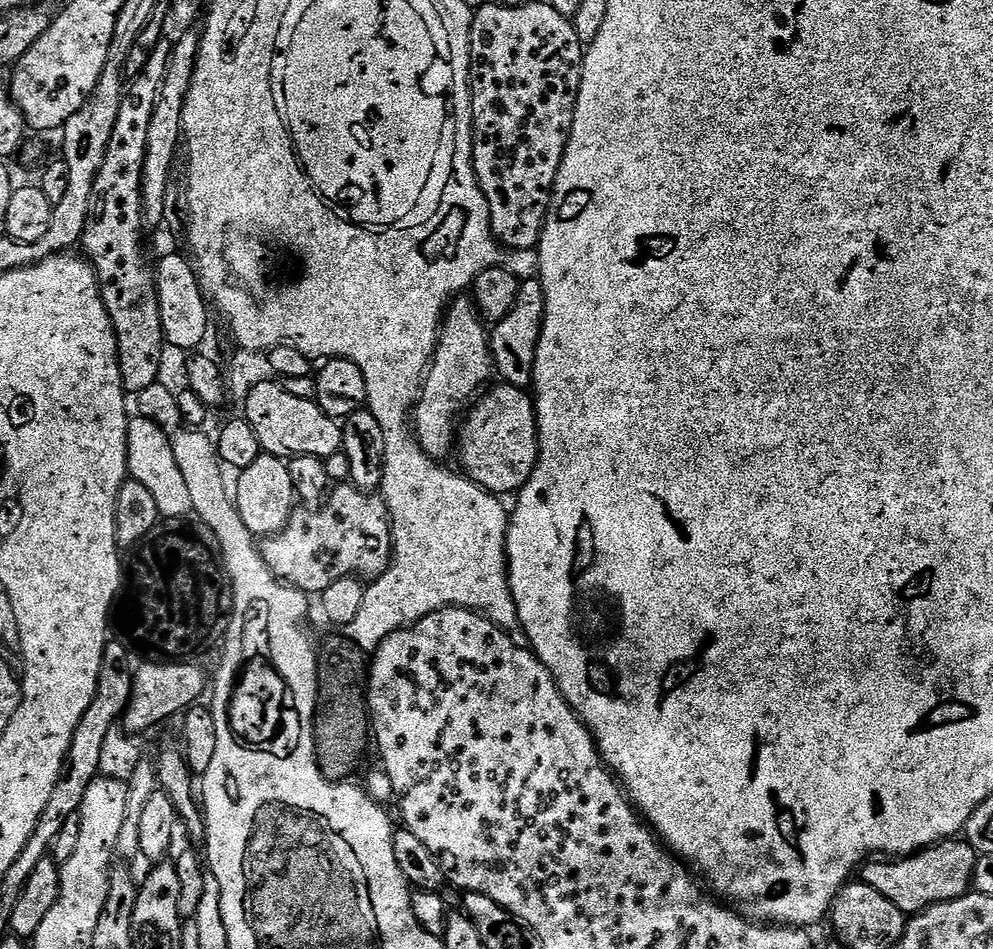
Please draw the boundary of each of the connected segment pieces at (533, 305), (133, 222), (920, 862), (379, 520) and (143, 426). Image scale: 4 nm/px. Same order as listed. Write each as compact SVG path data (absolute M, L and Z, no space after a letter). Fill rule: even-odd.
M539 279L521 280L517 298L513 308L500 321L490 328L492 341L492 362L499 379L505 384L513 384L515 388L531 389L534 374L534 358L538 350L538 338L542 334L544 315L546 314L546 298Z
M161 38L148 53L144 71L131 81L124 93L118 110L118 122L114 122L114 134L110 134L110 146L106 146L102 170L94 182L94 194L82 241L83 255L96 269L102 302L116 331L120 373L124 391L128 394L139 394L146 390L146 386L161 379L160 351L166 348L162 318L156 301L154 272L144 257L145 223L140 179L143 159L146 158L150 120L159 91L162 90L163 79L166 78L173 45L171 39Z
M963 839L940 840L928 848L921 848L911 856L899 858L872 858L859 869L863 883L874 886L906 914L925 912L930 906L950 902L954 898L967 896L972 888L972 875L977 853Z
M351 482L335 485L327 493L326 502L319 506L297 507L286 527L260 544L260 556L277 580L293 585L305 594L324 592L326 586L347 576L354 576L365 582L377 580L392 565L392 523L388 521L388 507L384 505L383 495L364 492Z
M139 414L133 415L128 421L128 475L150 490L161 517L179 520L193 515L190 489L182 478L182 470L178 470L168 436L154 421Z

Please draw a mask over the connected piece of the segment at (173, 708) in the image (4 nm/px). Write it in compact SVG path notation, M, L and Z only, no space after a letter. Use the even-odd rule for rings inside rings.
M152 662L156 664L144 664L135 669L136 677L132 687L132 697L128 702L128 709L122 717L122 728L129 734L141 734L148 732L155 724L168 720L171 716L179 717L188 711L193 704L201 699L204 692L204 672L196 662Z

